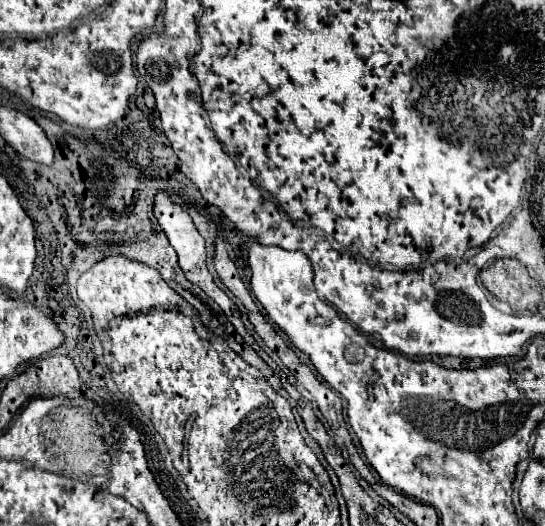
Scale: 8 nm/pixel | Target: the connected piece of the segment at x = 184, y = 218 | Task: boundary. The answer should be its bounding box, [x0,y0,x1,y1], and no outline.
[153,190,239,318]

